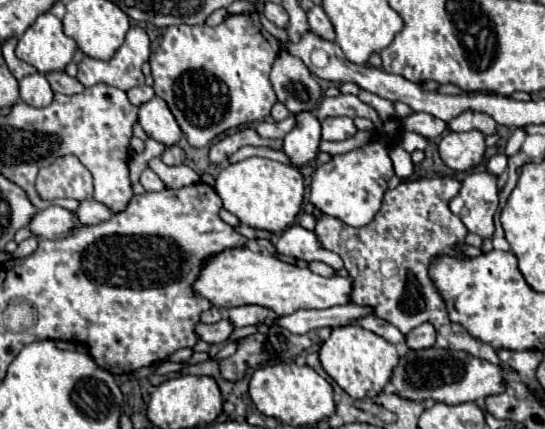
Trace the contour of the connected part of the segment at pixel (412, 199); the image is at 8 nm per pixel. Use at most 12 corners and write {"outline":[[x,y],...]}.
{"outline":[[454,178],[402,182],[370,224],[314,232],[354,278],[354,304],[402,334],[516,372],[448,320],[428,276],[466,258]]}

